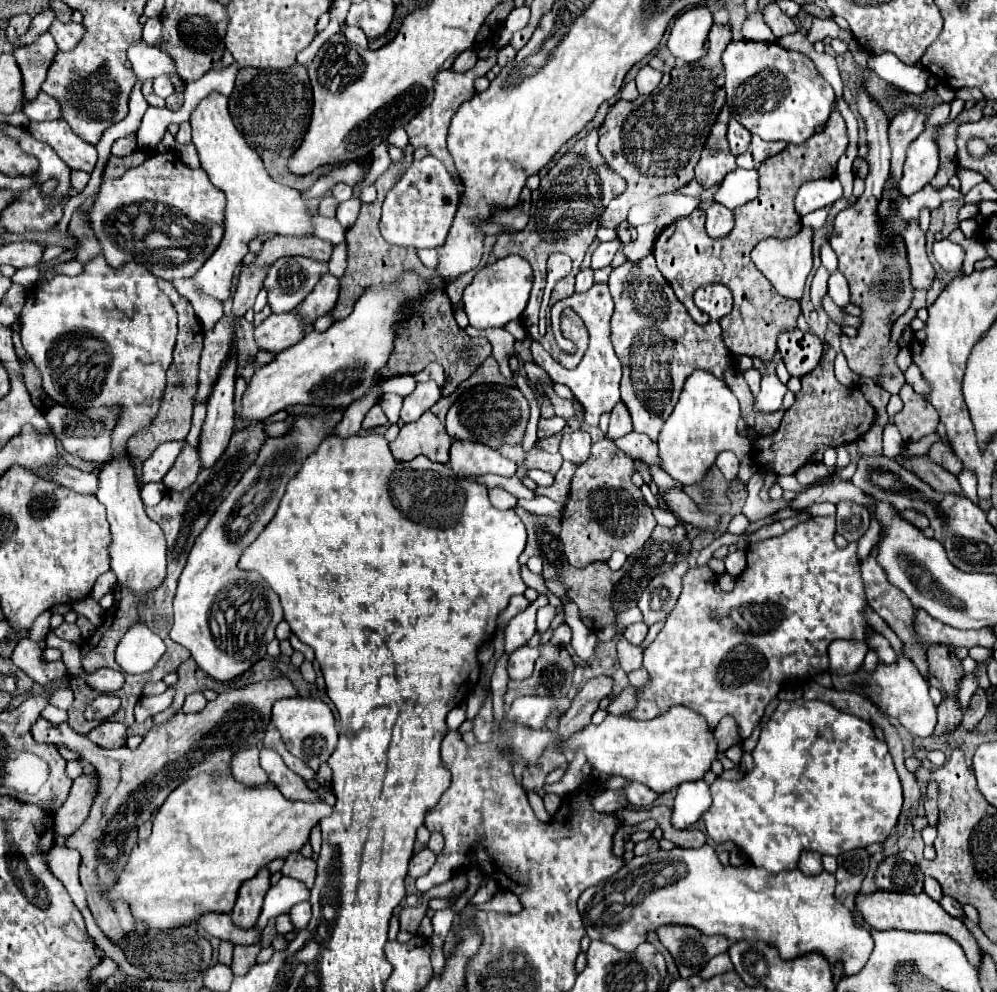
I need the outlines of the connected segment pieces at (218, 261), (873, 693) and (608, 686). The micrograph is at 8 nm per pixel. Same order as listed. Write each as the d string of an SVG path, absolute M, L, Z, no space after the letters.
M211 94L211 98L199 102L195 112L191 114L191 128L201 168L207 172L213 186L223 190L227 196L223 242L213 252L213 256L199 268L193 280L201 294L225 302L231 296L235 270L241 264L243 256L249 252L249 242L257 234L309 234L311 216L307 214L305 200L295 188L283 186L267 174L259 154L245 142L241 132L235 128L227 108L227 98L223 98L221 94Z
M899 654L895 664L891 664L891 666L879 664L873 674L861 674L861 678L855 676L855 674L833 678L833 688L851 690L849 688L851 682L853 680L861 680L863 682L863 678L865 678L865 684L867 684L865 696L869 700L873 700L883 712L887 712L889 716L895 716L901 722L901 726L905 726L913 736L927 738L927 736L933 734L933 728L937 724L937 708L935 708L935 702L929 696L927 680L921 676L921 672L915 668L915 664L909 658Z
M597 676L591 678L573 700L573 706L559 718L559 734L561 738L567 738L567 734L583 730L591 722L593 712L597 710L597 704L607 698L613 690L613 678L611 676Z

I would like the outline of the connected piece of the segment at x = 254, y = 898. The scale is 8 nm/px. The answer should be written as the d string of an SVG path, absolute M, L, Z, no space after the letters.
M261 868L255 878L247 880L239 888L239 896L235 902L235 908L231 912L231 918L237 926L253 926L261 914L263 896L271 886L271 872L269 868Z

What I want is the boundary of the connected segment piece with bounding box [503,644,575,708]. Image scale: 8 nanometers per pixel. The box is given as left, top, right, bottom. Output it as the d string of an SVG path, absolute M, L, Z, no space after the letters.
M541 646L541 658L535 664L535 672L525 680L509 680L509 688L505 692L505 708L517 696L559 696L567 694L571 686L571 674L575 670L575 662L571 654L563 646Z

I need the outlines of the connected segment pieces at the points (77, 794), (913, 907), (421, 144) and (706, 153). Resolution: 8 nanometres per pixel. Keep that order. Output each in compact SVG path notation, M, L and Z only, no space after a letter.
M87 774L73 780L67 800L55 814L55 830L61 836L73 834L85 822L85 818L89 816L91 796L95 792L95 786L97 786L97 782Z
M877 890L873 894L861 894L859 892L859 894L855 894L855 908L863 916L863 920L875 930L897 928L897 930L909 930L909 932L941 932L941 934L947 934L963 946L971 964L979 966L981 952L979 952L979 946L977 946L973 934L965 928L965 924L961 920L949 916L939 906L939 902L931 900L925 892L921 892L921 894L903 894L903 892L887 892L887 890Z
M495 50L491 52L491 56L487 60L477 60L477 64L467 70L467 72L453 72L453 70L443 70L435 76L435 98L433 102L421 110L421 114L417 114L407 126L405 126L405 132L409 134L409 144L417 150L417 148L427 148L429 150L429 156L435 156L439 158L445 168L449 170L449 174L455 178L457 184L461 184L461 178L453 166L453 158L447 150L447 132L449 132L449 124L451 124L451 118L455 116L455 112L459 110L459 106L465 102L465 100L471 100L475 96L475 78L479 76L485 76L491 68L495 66Z
M719 116L713 130L711 138L707 138L707 146L703 148L703 158L699 160L699 166L695 168L695 180L703 184L703 188L711 188L713 184L721 184L727 172L733 172L737 168L735 156L729 152L727 146L727 116Z

